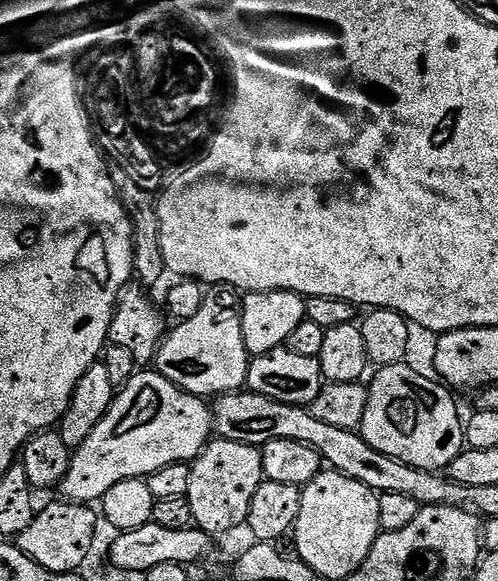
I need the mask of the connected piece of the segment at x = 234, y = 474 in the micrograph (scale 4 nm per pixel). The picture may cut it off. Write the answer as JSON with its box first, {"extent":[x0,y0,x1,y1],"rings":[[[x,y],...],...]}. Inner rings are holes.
{"extent":[186,438,265,536],"rings":[[[219,438],[208,442],[190,467],[186,499],[195,517],[194,525],[212,536],[242,527],[249,516],[253,496],[257,496],[257,488],[265,481],[260,447]]]}

